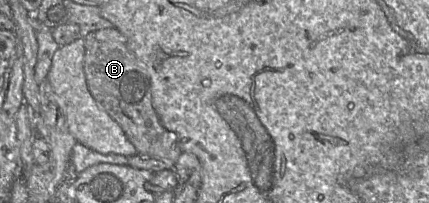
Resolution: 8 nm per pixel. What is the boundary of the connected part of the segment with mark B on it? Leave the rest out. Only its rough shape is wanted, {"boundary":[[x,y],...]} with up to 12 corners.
{"boundary":[[115,27],[85,38],[95,101],[137,154],[182,150],[152,105],[147,69]]}

